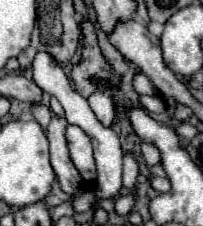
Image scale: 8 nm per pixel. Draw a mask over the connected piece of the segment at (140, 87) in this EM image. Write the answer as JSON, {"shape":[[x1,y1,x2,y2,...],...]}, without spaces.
{"shape":[[137,74,135,80,133,80,133,86,139,94,153,94,153,86,151,86,151,82,145,74]]}

